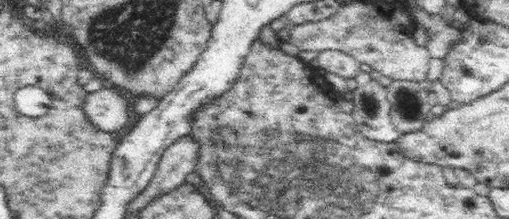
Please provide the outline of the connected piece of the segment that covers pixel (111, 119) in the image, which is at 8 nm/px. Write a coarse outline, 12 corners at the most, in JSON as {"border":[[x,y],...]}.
{"border":[[113,85],[88,93],[83,110],[109,134],[131,125],[129,103]]}

